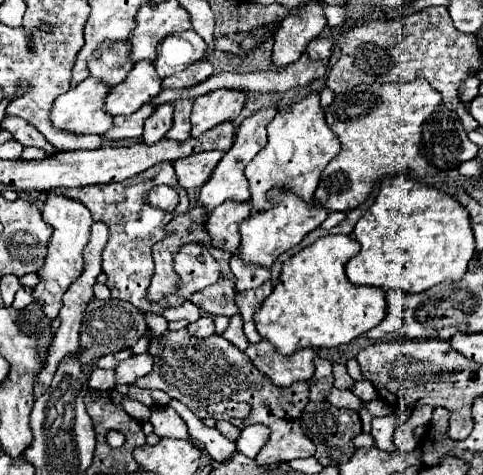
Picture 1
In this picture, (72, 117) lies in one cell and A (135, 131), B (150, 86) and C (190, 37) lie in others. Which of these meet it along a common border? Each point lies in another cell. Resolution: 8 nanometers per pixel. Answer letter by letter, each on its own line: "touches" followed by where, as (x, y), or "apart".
A: touches (110, 126)
B: touches (104, 104)
C: apart

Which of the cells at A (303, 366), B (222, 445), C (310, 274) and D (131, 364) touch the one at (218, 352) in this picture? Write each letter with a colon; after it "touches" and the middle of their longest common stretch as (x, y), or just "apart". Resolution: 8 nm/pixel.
A: touches (268, 376)
B: touches (187, 407)
C: apart
D: touches (150, 370)

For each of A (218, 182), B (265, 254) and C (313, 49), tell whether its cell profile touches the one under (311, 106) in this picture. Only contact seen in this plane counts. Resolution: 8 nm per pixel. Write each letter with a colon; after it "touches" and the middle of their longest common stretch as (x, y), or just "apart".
A: touches (255, 156)
B: touches (289, 192)
C: apart

